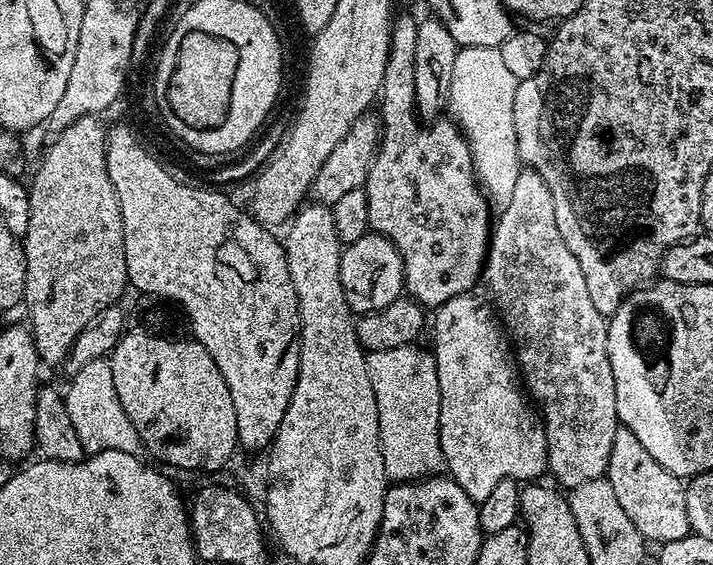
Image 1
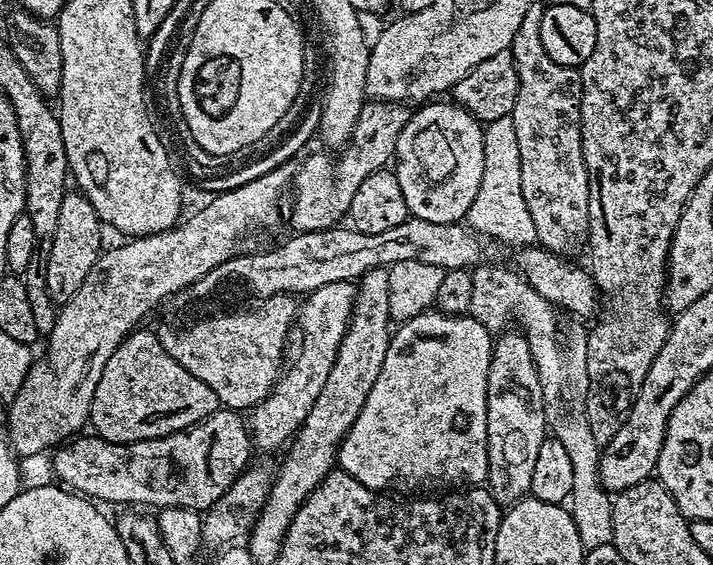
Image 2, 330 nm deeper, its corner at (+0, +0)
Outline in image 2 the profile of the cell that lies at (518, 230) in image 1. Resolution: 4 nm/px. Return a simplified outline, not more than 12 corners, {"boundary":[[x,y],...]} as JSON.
{"boundary":[[533,2],[510,51],[535,243],[568,258],[590,210],[580,73]]}

